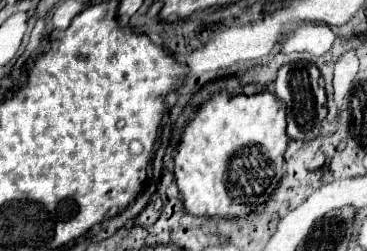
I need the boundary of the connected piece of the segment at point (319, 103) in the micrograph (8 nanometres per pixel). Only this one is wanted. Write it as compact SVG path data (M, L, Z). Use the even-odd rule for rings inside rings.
M296 61L288 63L278 71L278 79L274 81L274 93L276 97L286 105L288 115L288 137L298 141L310 141L320 135L322 123L326 119L328 107L326 107L326 91L320 87L320 71L314 63L308 61Z

